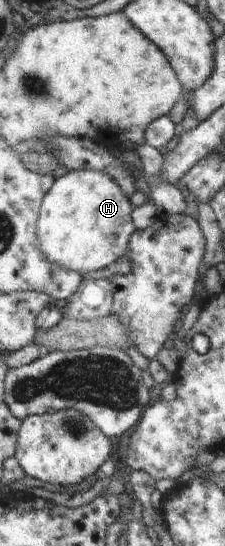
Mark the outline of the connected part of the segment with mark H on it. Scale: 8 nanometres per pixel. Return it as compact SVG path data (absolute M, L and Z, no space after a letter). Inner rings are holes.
M71 170L65 173L55 179L51 189L43 196L37 220L37 245L42 256L60 268L76 271L83 278L90 271L108 268L125 253L131 234L136 230L131 220L136 202L102 171Z

